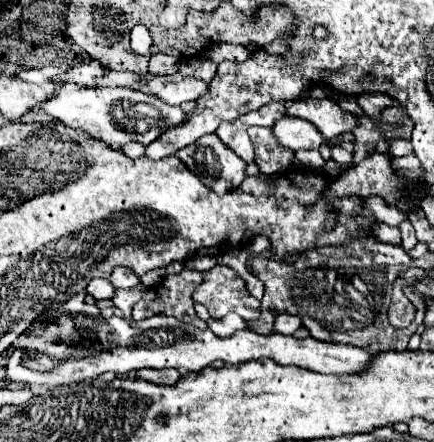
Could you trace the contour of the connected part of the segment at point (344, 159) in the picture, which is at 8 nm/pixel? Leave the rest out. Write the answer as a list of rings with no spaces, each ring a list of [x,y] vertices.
[[[340,143],[338,147],[332,149],[332,159],[338,165],[352,165],[352,155],[354,155],[354,145],[352,143]]]

